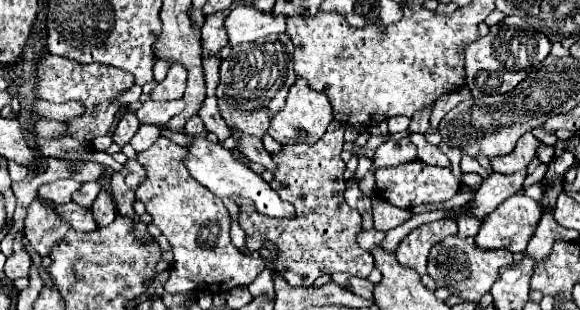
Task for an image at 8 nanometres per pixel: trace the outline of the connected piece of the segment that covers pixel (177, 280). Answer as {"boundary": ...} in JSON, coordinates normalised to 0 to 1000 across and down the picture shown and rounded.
{"boundary":[[[276,442],[259,481],[238,494],[238,519],[252,539],[252,584],[234,610],[234,642],[252,661],[262,719],[290,765],[300,816],[297,881],[283,932],[290,945],[393,945],[400,926],[431,919],[459,861],[455,829],[431,829],[410,810],[397,777],[397,687],[386,655],[359,623],[317,532],[324,474],[303,468],[290,442]]]}

